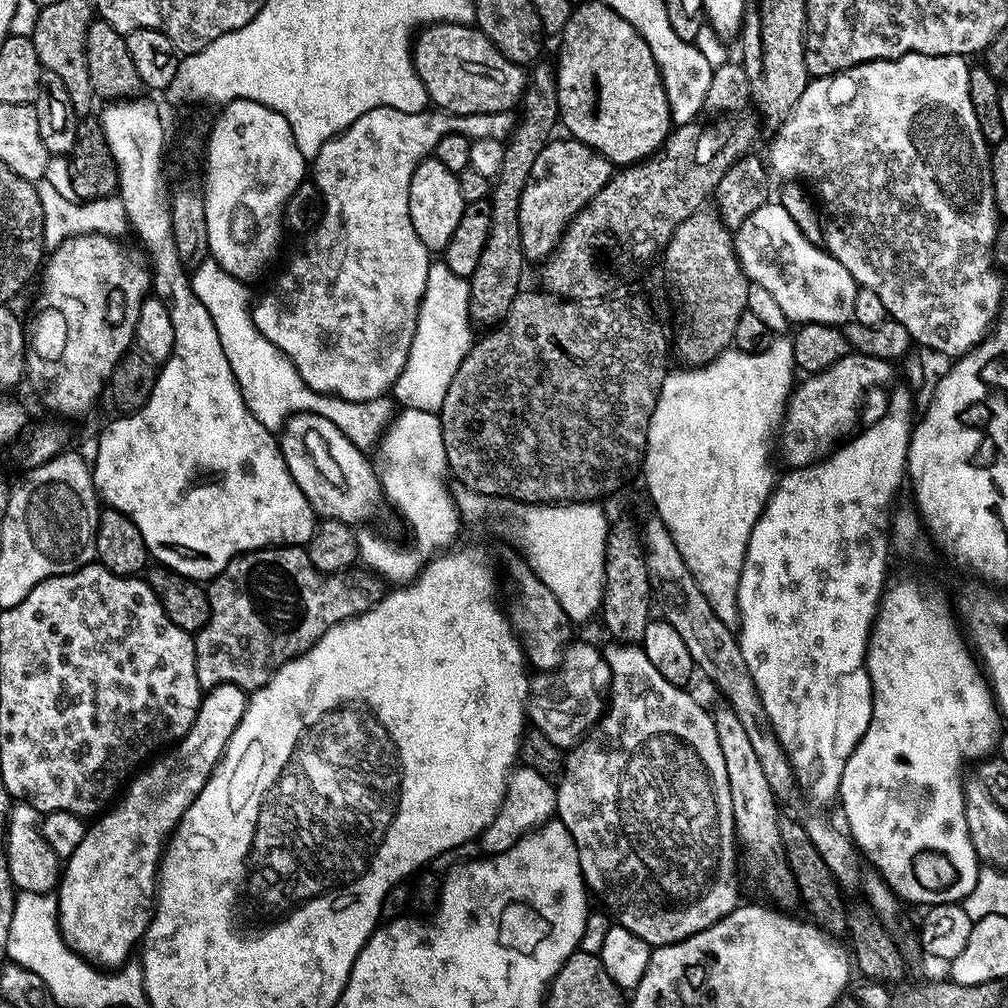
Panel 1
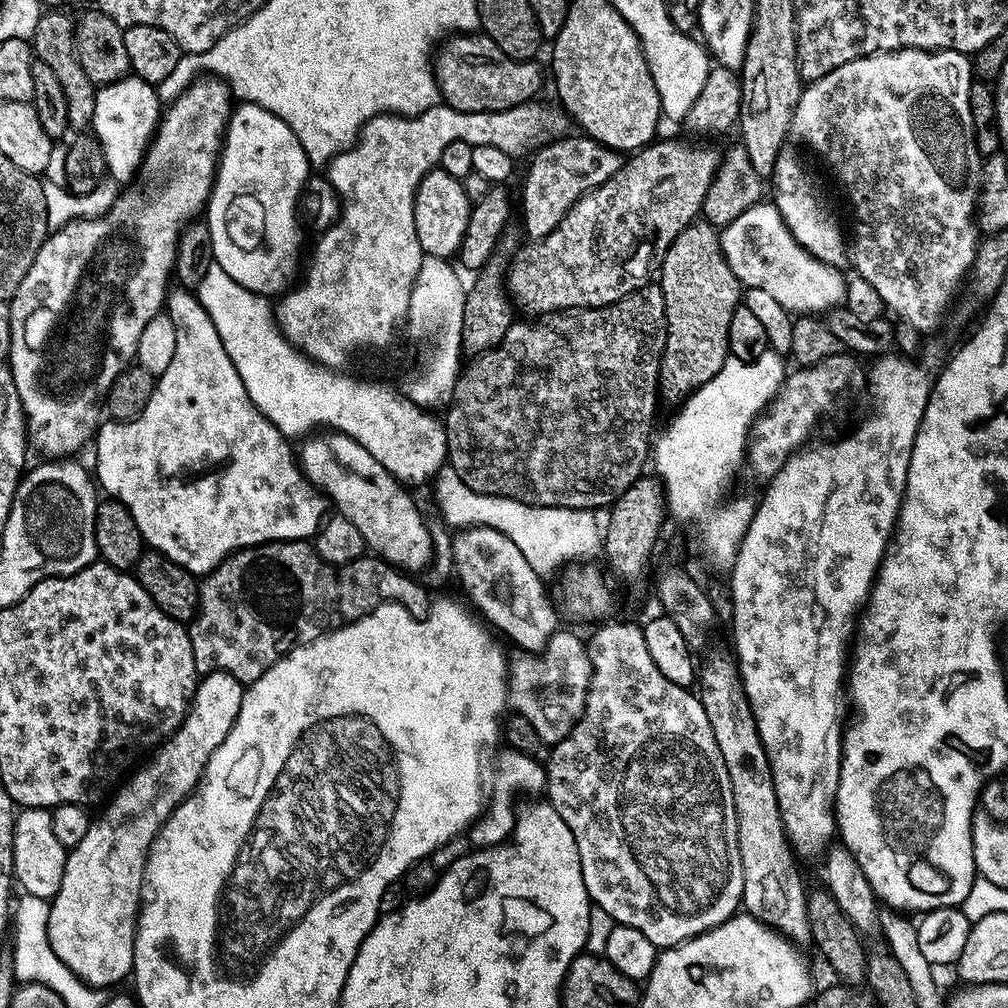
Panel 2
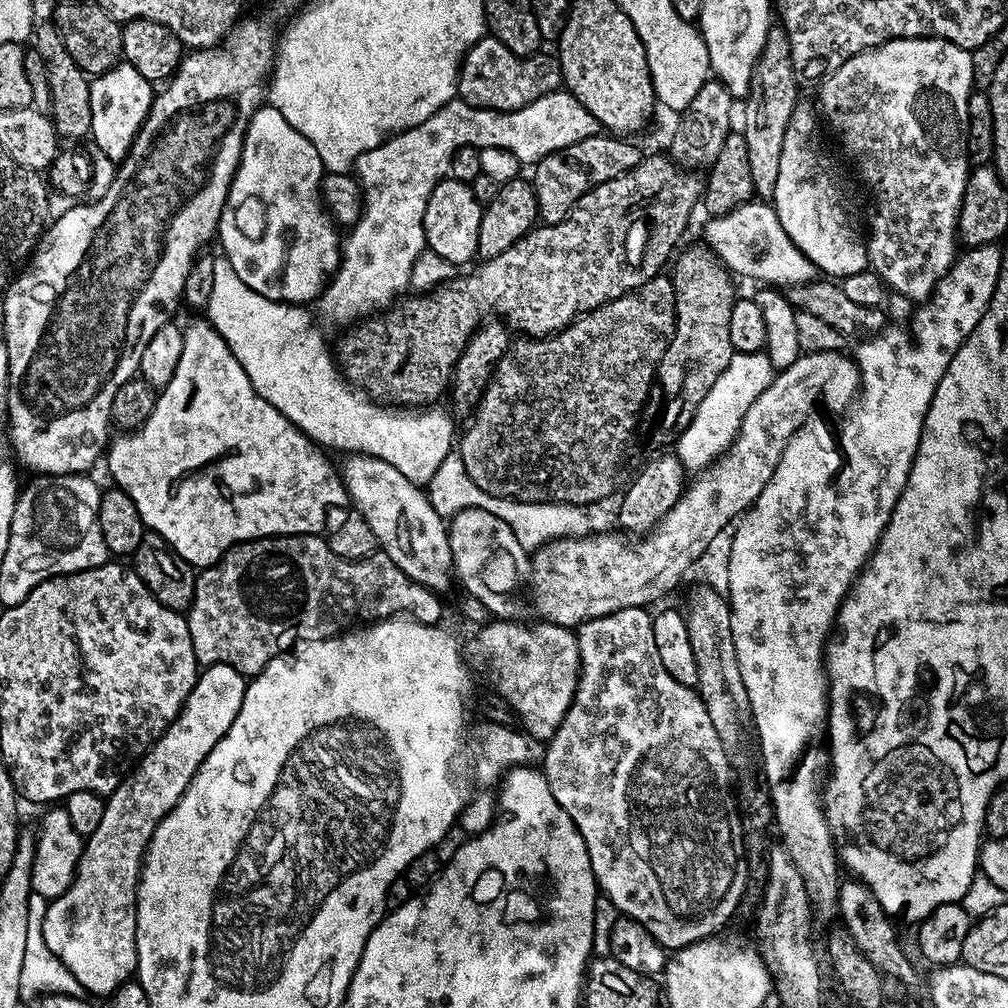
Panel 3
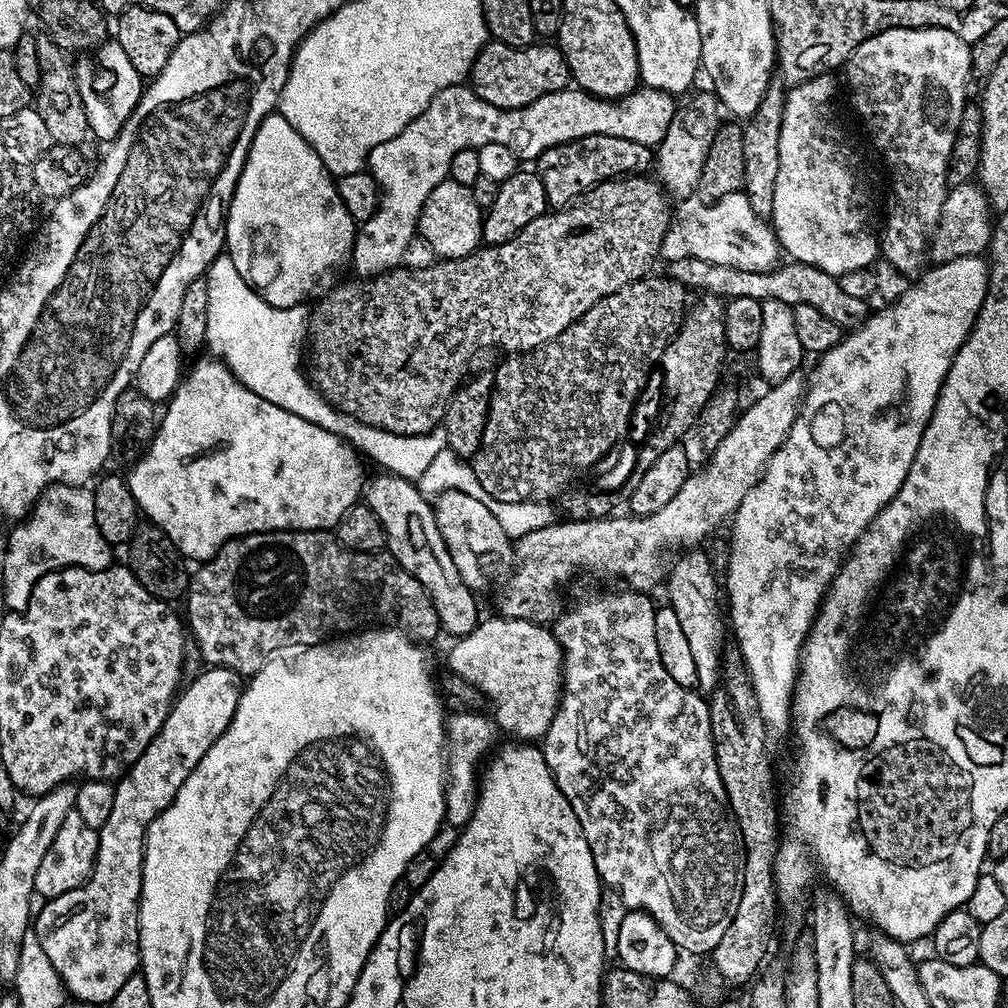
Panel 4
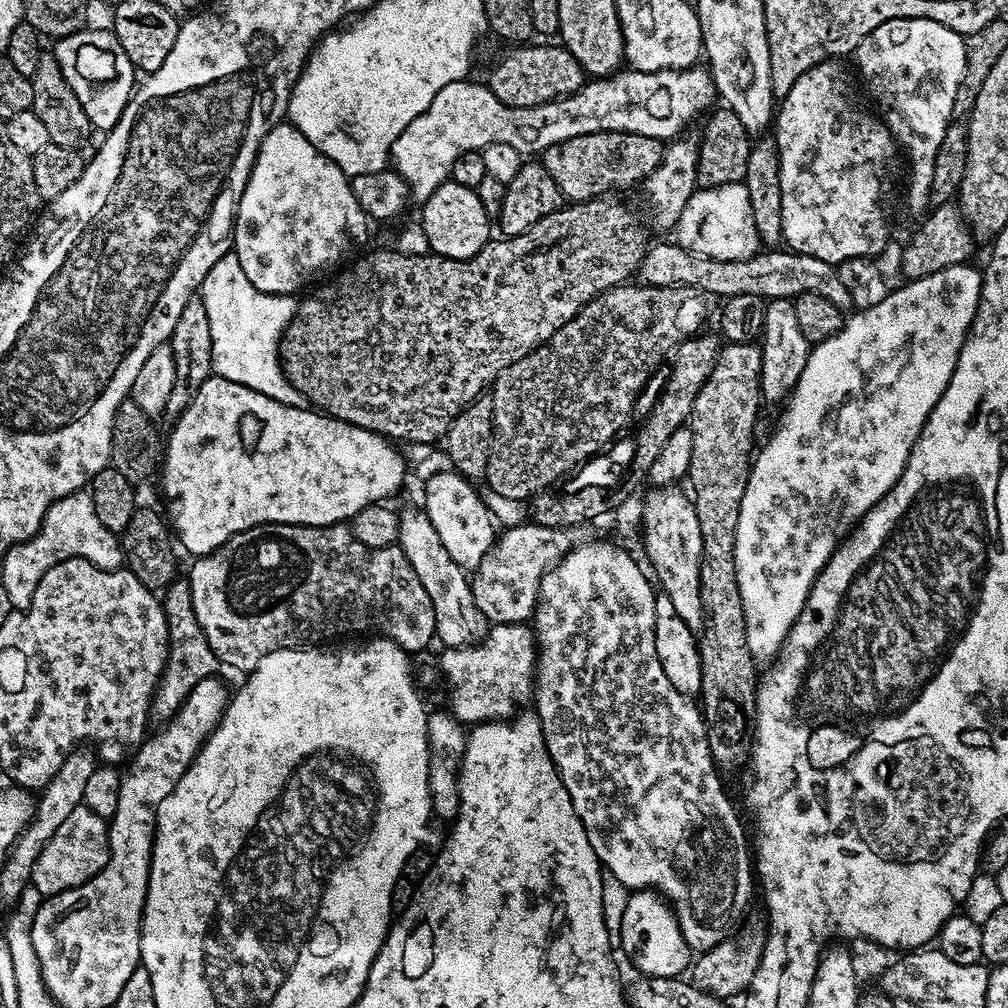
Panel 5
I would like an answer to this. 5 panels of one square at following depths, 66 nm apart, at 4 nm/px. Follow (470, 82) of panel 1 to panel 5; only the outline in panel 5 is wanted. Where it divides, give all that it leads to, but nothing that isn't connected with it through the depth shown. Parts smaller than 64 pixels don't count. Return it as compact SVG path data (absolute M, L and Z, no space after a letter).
M560 44L520 46L508 53L492 70L486 83L495 97L511 108L533 108L576 93L586 82L581 64Z

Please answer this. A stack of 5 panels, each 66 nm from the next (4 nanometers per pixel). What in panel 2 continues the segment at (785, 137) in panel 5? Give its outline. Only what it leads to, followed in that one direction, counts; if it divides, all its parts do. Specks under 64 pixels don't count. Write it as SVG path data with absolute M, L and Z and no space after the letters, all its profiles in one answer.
M789 150L781 151L778 162L770 177L770 188L776 191L774 203L782 214L790 234L814 258L826 262L831 268L843 269L850 260L850 250L846 245L846 232L840 229L840 220L832 213L820 184L804 169L804 164Z

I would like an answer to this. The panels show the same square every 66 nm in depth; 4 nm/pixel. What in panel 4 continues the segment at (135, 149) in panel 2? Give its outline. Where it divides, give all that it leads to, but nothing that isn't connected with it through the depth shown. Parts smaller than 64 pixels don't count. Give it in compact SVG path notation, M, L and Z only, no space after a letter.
M105 42L95 49L94 54L81 55L77 60L80 61L74 64L76 85L78 94L82 94L82 106L86 106L88 131L97 141L111 142L140 101L142 78L138 70L130 66L126 50L122 50L122 46L115 42Z

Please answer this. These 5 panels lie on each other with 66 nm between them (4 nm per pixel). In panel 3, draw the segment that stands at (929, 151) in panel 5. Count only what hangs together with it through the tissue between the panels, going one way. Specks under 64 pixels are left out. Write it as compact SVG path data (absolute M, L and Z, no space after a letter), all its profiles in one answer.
M911 36L910 38L898 38L897 40L887 40L884 44L879 44L877 48L867 48L865 52L859 52L850 57L846 62L842 62L842 66L838 66L838 70L834 70L828 76L824 77L820 88L820 108L818 104L818 112L830 127L836 131L836 136L840 139L840 144L844 147L844 152L850 159L856 163L856 168L860 171L860 176L864 179L864 184L868 187L868 192L872 195L872 233L869 231L866 236L866 243L868 246L868 262L871 271L878 273L881 280L889 289L892 288L900 296L905 296L908 300L916 300L915 302L924 302L931 297L932 291L936 288L936 283L939 282L948 271L951 270L952 265L955 264L958 257L958 225L960 222L960 208L964 205L964 195L966 194L966 186L968 185L968 177L970 175L970 161L968 158L968 99L970 94L974 91L974 85L972 83L972 54L969 49L959 48L957 44L951 44L949 40L939 40L936 36Z

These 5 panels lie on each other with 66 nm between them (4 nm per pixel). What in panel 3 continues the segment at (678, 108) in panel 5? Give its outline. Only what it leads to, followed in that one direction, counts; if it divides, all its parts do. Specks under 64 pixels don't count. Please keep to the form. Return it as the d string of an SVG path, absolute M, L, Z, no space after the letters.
M557 90L552 93L546 93L544 96L538 98L534 102L530 102L529 105L522 106L521 109L516 109L513 112L495 112L486 108L475 108L472 105L464 103L459 98L454 98L448 104L442 105L442 107L434 113L430 118L426 118L426 122L422 122L418 126L413 128L407 128L404 132L397 132L389 135L387 138L380 141L380 145L377 148L371 148L368 152L364 152L357 158L354 165L354 176L360 185L360 191L362 193L362 211L360 216L356 219L356 223L351 225L347 229L346 235L342 240L342 247L340 249L340 264L337 265L335 272L332 273L329 281L324 286L324 291L320 293L318 299L315 301L314 307L316 307L315 315L325 320L328 324L344 324L343 326L351 326L361 318L368 318L373 315L372 312L375 308L384 310L389 307L401 295L399 294L403 288L409 287L408 279L410 278L410 270L414 264L414 258L418 256L420 252L425 251L426 245L424 242L424 215L426 214L426 202L428 196L434 190L434 186L440 183L441 180L448 176L448 167L452 161L452 155L454 155L460 148L501 148L502 150L510 150L510 154L514 154L514 158L518 158L521 165L532 166L536 161L541 160L544 156L549 156L552 152L562 150L566 146L570 146L574 142L582 142L582 138L590 138L597 135L601 131L600 124L592 117L584 106L566 90Z

